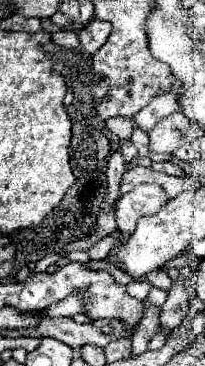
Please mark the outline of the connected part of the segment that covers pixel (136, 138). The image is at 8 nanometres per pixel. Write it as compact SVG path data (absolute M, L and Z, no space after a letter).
M135 128L129 140L131 140L131 144L137 148L139 156L151 156L151 154L149 154L149 138L147 138L147 132L143 132L141 128Z

